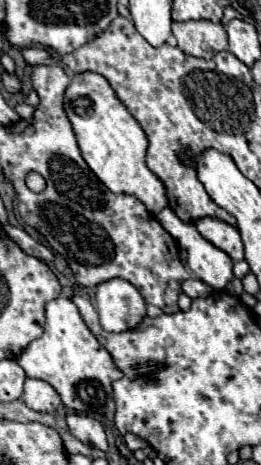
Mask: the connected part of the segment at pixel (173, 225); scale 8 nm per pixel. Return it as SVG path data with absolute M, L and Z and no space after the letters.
M169 207L157 215L157 221L161 221L163 229L179 243L181 249L187 251L187 265L193 277L215 289L223 289L233 277L231 257L207 241L195 225L185 225Z

